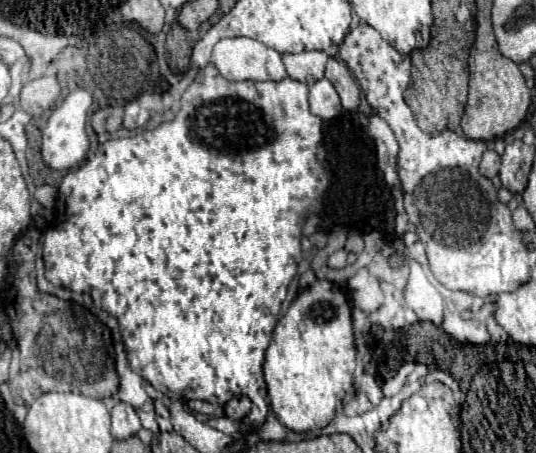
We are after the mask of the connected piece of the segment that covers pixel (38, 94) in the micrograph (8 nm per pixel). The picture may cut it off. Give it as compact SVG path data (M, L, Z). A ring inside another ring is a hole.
M53 75L37 77L23 85L21 107L29 115L43 115L55 105L55 101L59 99L59 93L61 93L61 87Z

